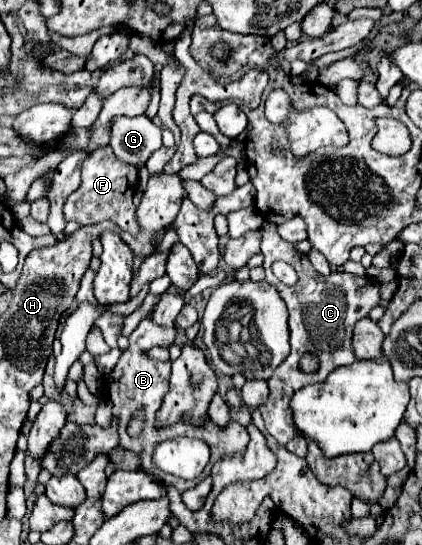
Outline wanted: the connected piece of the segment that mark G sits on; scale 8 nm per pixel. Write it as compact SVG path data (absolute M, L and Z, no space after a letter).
M144 114L138 118L118 118L112 122L110 144L118 160L140 166L162 146L162 132Z

